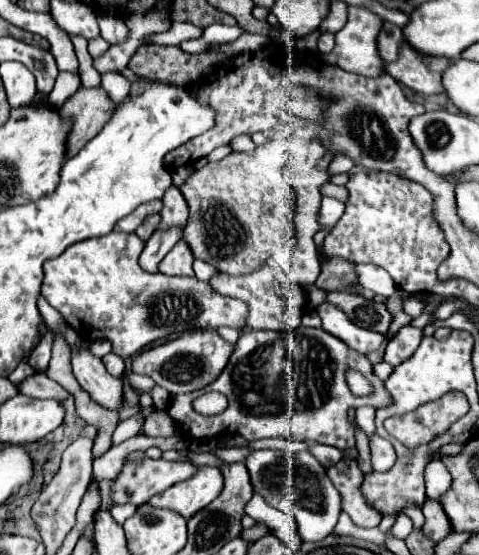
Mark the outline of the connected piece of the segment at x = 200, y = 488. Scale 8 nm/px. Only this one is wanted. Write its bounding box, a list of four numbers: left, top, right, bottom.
[150,466,224,518]

